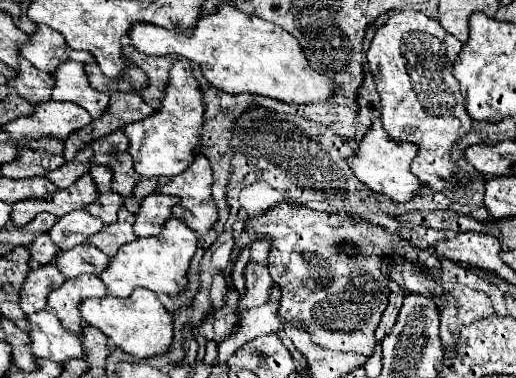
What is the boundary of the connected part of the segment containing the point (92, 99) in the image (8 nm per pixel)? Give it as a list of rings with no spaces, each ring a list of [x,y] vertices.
[[[64,61],[56,67],[52,77],[54,77],[52,99],[72,101],[72,103],[84,107],[94,119],[100,117],[100,113],[106,109],[108,95],[100,93],[88,85],[88,79],[84,77],[82,63]]]

